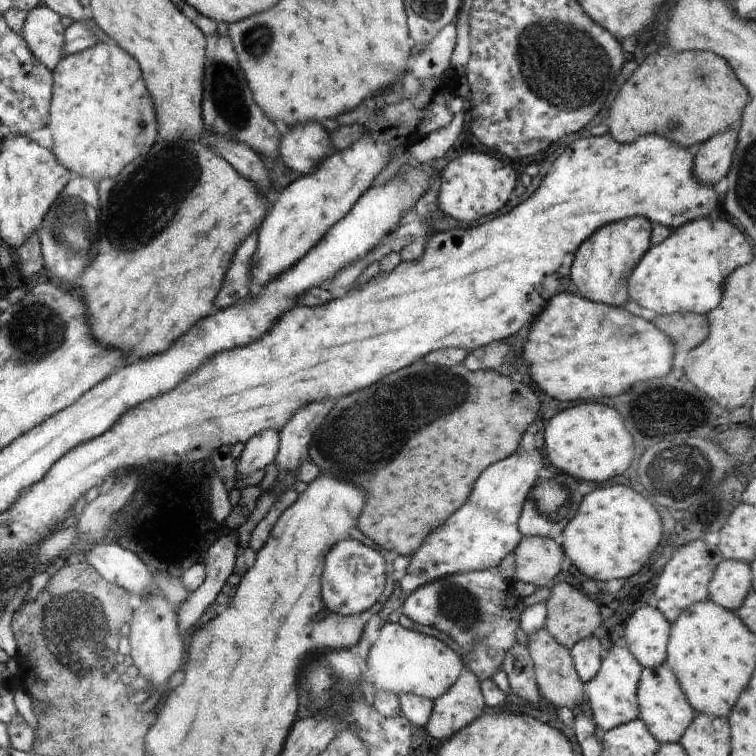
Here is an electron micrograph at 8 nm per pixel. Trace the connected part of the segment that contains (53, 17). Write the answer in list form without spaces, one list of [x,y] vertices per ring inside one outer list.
[[[44,4],[27,12],[22,35],[29,43],[29,49],[51,71],[57,68],[64,52],[65,29],[60,23],[61,16]]]

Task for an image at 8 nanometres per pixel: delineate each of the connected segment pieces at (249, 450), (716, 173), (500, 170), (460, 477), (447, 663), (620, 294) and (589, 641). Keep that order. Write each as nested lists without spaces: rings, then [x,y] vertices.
[[[260,430],[256,436],[245,442],[242,457],[237,460],[236,470],[242,476],[249,476],[275,462],[280,446],[277,430]]]
[[[738,120],[730,130],[716,134],[701,145],[688,149],[694,158],[692,174],[694,178],[698,178],[698,182],[706,186],[715,186],[724,176],[727,176],[732,166],[740,124],[741,120]]]
[[[476,149],[459,155],[450,161],[440,171],[440,188],[438,190],[438,206],[444,214],[448,214],[450,218],[458,220],[458,222],[474,222],[488,214],[498,212],[502,206],[508,202],[508,198],[516,188],[516,172],[510,164],[498,160],[494,156],[486,153],[484,150],[476,152]]]
[[[416,360],[410,366],[390,374],[388,378],[384,378],[382,382],[378,382],[378,386],[372,386],[372,388],[366,388],[366,390],[358,390],[346,398],[341,397],[336,399],[334,406],[330,408],[330,412],[326,414],[324,422],[316,429],[312,442],[309,446],[309,459],[319,468],[320,475],[334,474],[336,480],[346,478],[350,482],[354,482],[354,486],[362,486],[366,490],[366,504],[364,504],[364,510],[358,518],[358,530],[362,532],[364,536],[372,538],[374,542],[378,542],[382,548],[386,548],[390,552],[397,552],[398,554],[413,555],[424,542],[424,538],[436,528],[440,526],[442,522],[446,522],[446,518],[456,512],[464,502],[466,498],[470,496],[472,492],[472,486],[476,482],[476,478],[480,476],[480,472],[488,466],[492,466],[494,462],[508,458],[520,448],[520,439],[526,432],[526,428],[534,422],[536,416],[538,416],[538,410],[540,410],[540,400],[538,396],[534,394],[534,390],[530,386],[522,382],[516,382],[508,376],[503,376],[501,372],[496,372],[494,369],[477,370],[476,372],[470,372],[463,363],[440,368],[440,366],[431,365],[423,360]]]
[[[388,622],[380,628],[378,638],[368,650],[366,670],[360,676],[362,692],[371,698],[376,690],[386,690],[396,696],[412,693],[434,701],[450,690],[464,670],[463,660],[449,645],[417,630]]]
[[[632,217],[607,224],[582,242],[574,255],[571,266],[571,282],[574,282],[581,296],[600,304],[623,307],[629,301],[627,286],[630,274],[632,274],[634,268],[638,266],[638,262],[642,260],[646,251],[651,247],[652,227],[653,224],[647,219]]]
[[[592,635],[578,641],[570,650],[576,672],[583,683],[590,682],[600,670],[604,657],[601,646],[600,641]]]

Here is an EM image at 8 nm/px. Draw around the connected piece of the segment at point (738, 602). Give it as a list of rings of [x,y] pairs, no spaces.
[[[723,558],[708,583],[709,600],[734,612],[742,606],[752,588],[751,565]]]

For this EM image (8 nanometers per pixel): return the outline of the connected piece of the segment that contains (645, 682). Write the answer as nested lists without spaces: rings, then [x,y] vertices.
[[[662,663],[656,668],[643,667],[637,688],[637,701],[639,718],[644,721],[650,734],[653,734],[654,738],[663,744],[679,743],[686,728],[697,715],[666,663]]]

